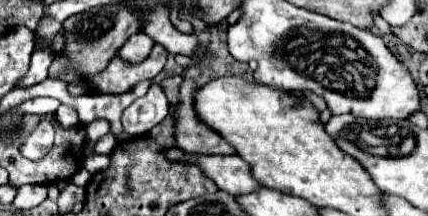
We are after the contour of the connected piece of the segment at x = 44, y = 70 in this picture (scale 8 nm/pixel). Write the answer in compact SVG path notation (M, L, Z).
M34 50L28 74L24 74L24 78L20 78L20 84L16 84L16 86L28 88L28 86L34 86L34 84L40 84L42 80L46 80L52 60L54 60L54 54L50 50Z

